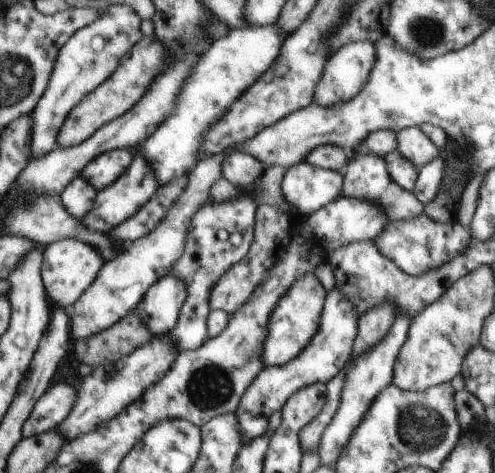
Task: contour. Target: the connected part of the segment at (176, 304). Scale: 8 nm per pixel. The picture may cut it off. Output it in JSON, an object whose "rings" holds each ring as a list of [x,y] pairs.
{"rings":[[[169,273],[147,290],[135,312],[153,336],[162,336],[175,328],[186,298],[187,284]]]}

